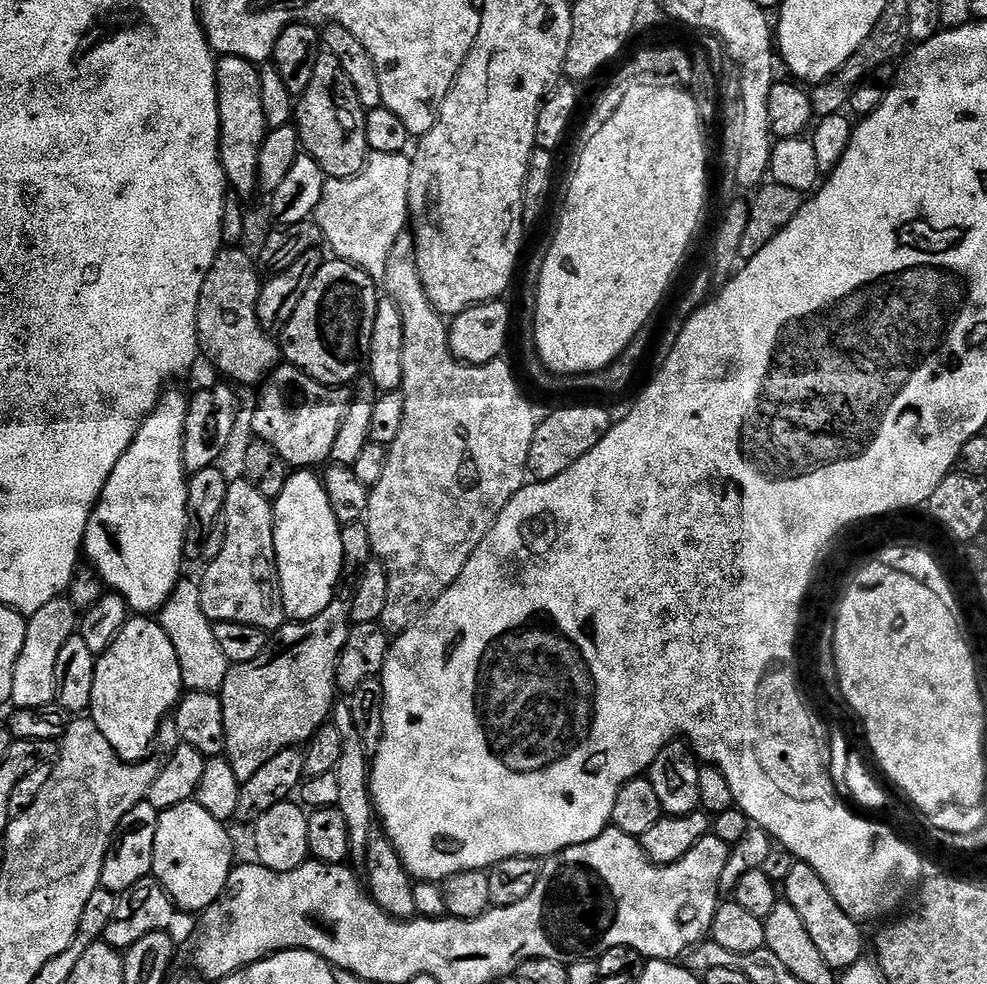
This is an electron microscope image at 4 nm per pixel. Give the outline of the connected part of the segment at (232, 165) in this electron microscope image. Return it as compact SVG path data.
M220 56L216 62L216 91L220 119L220 161L227 187L241 198L257 195L258 154L270 129L262 114L260 68L246 58Z

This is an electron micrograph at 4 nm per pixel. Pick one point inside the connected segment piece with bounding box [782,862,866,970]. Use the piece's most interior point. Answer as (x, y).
(840, 940)

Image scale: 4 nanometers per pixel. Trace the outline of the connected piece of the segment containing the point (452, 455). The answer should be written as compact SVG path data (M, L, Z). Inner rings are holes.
M405 230L398 238L398 242L394 242L394 247L390 250L390 258L386 261L386 278L382 281L382 288L383 291L384 288L388 291L385 292L387 299L396 303L402 316L402 374L404 377L400 388L404 397L404 417L402 418L402 430L398 430L398 438L394 438L394 442L387 445L387 456L381 477L378 478L376 484L371 486L368 493L366 523L373 557L384 565L388 579L386 582L386 610L382 610L378 622L383 626L385 632L399 634L405 632L414 621L420 619L424 611L455 582L458 574L462 574L470 554L474 554L474 550L480 545L482 538L486 538L486 534L492 529L494 522L502 514L502 510L506 510L510 498L514 494L518 494L520 489L524 487L526 477L529 475L530 442L536 433L538 415L536 416L535 410L532 409L531 402L520 393L520 388L516 385L516 376L512 373L511 366L507 364L507 359L491 360L489 364L461 364L459 360L454 358L448 341L448 324L445 317L437 312L436 307L430 302L430 298L426 298L426 290L422 286L422 278L418 274L416 242L411 231Z

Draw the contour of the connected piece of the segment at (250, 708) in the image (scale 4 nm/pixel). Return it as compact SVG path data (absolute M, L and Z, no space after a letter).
M337 598L309 620L285 622L267 641L258 658L233 664L219 690L226 722L226 758L243 782L287 748L307 745L313 734L329 723L338 700L336 667L352 629L347 599Z

